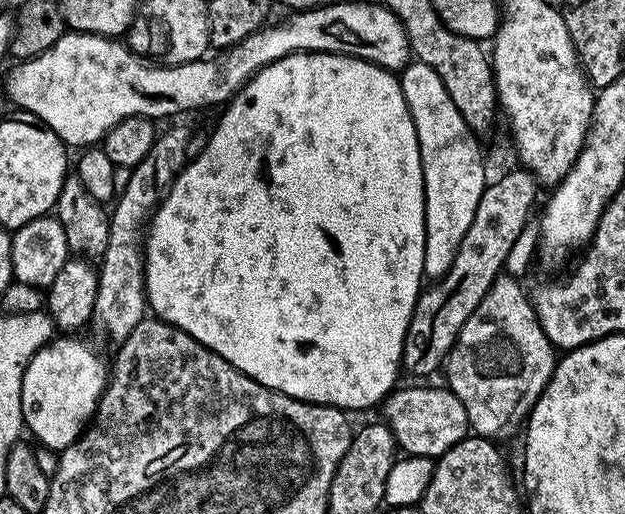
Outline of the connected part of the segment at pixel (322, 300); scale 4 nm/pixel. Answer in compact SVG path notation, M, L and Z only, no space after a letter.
M291 53L288 57L282 57L273 64L267 65L260 73L253 74L243 84L242 89L230 101L226 102L223 111L224 113L219 117L219 122L215 125L215 130L209 133L201 155L190 158L187 164L183 166L183 170L179 172L177 179L167 190L167 196L163 198L162 203L159 204L158 209L151 216L145 230L143 274L145 275L147 304L150 312L158 317L160 321L185 331L209 351L221 355L221 359L225 359L233 367L237 367L237 371L249 375L257 383L275 389L278 393L284 393L298 401L311 401L315 405L336 405L338 409L344 411L371 409L375 404L376 408L386 398L387 394L396 388L397 382L395 380L398 379L399 373L401 374L403 340L415 310L415 301L418 299L421 286L425 281L423 275L423 264L425 263L425 187L423 186L421 151L417 143L417 131L413 127L413 119L409 115L409 107L403 98L398 76L392 70L382 69L380 65L362 61L360 57L346 57L336 53Z

